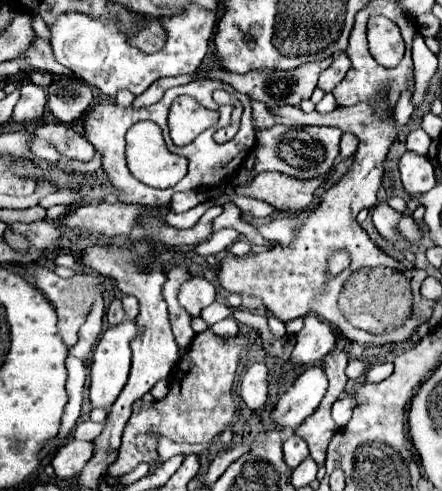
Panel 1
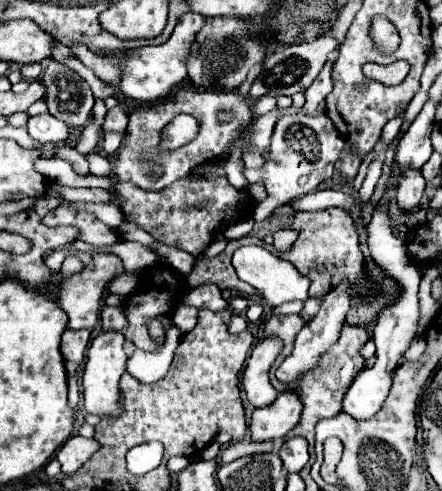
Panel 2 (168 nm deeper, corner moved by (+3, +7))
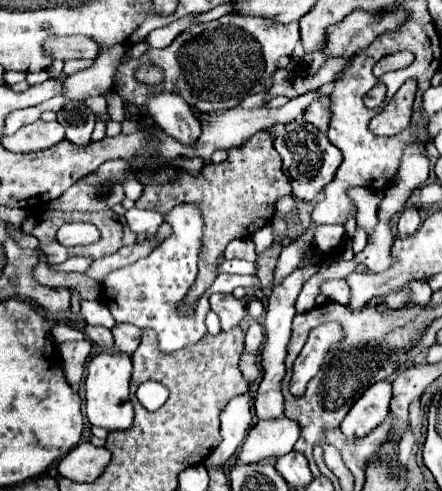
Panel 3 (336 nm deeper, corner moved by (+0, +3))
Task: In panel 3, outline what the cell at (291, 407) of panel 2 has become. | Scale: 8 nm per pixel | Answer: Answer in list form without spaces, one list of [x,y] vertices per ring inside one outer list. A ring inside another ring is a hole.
[[[287,417],[275,421],[257,421],[237,455],[237,463],[277,461],[289,453],[299,439],[299,425]]]

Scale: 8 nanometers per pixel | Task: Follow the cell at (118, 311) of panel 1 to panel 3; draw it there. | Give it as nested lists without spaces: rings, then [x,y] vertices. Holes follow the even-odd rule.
[[[121,323],[121,325],[117,325],[113,329],[113,337],[115,337],[115,349],[125,353],[125,355],[131,355],[139,347],[141,329],[135,327],[135,325]]]

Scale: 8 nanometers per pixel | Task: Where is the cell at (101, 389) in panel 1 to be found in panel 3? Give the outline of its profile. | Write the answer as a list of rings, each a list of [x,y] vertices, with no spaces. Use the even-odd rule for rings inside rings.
[[[119,351],[97,353],[87,367],[85,379],[85,413],[91,425],[103,427],[107,431],[129,429],[133,423],[133,405],[129,399],[129,381],[131,381],[131,359]]]

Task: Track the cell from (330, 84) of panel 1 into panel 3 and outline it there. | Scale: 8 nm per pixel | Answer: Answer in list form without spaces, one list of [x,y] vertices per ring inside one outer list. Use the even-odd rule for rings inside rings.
[[[317,97],[311,105],[309,105],[309,109],[307,109],[307,113],[303,113],[303,121],[305,123],[311,123],[311,125],[315,125],[319,131],[327,131],[327,125],[329,125],[329,115],[327,115],[327,111],[329,111],[329,97]]]

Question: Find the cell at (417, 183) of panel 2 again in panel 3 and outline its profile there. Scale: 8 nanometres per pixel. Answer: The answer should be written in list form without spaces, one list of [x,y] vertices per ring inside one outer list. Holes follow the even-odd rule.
[[[407,205],[403,209],[403,213],[399,215],[399,221],[397,221],[397,231],[399,235],[413,235],[419,227],[421,219],[419,219],[419,213],[417,213],[417,207],[415,205]]]

